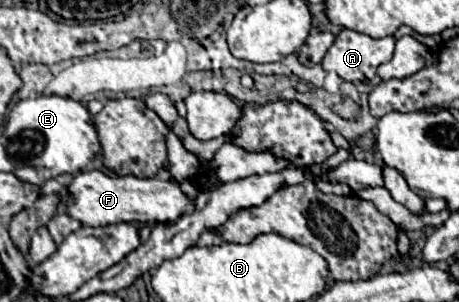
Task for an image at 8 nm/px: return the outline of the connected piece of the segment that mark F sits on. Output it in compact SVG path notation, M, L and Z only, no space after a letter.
M85 171L75 175L67 185L67 189L69 189L67 195L69 215L77 217L77 221L91 227L105 227L119 221L169 223L169 221L177 221L183 215L193 213L195 209L195 203L181 191L177 181L161 179L161 177L153 177L153 179L139 179L133 175L109 177L101 171Z

